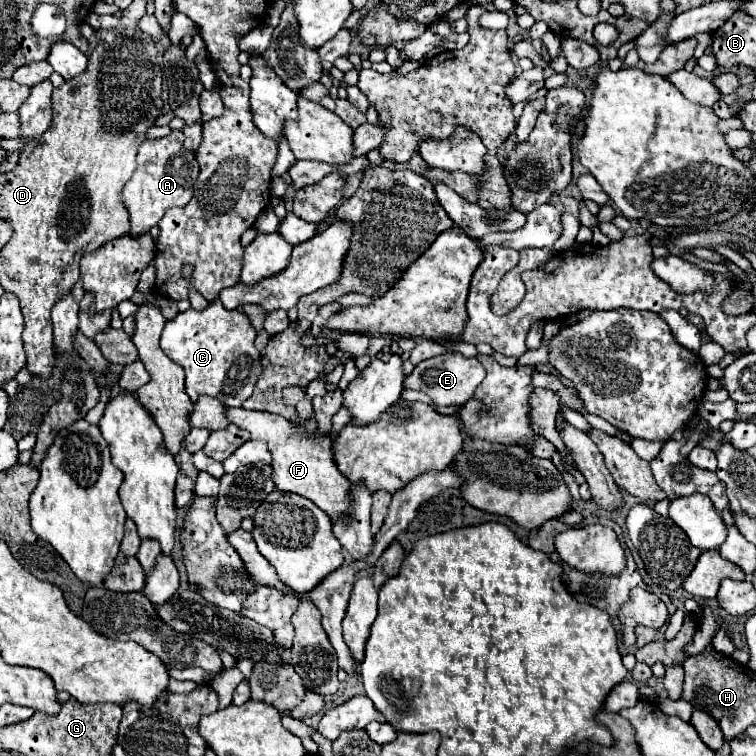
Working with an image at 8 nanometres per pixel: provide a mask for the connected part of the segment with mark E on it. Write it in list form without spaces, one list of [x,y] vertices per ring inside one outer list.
[[[448,349],[444,355],[418,363],[414,371],[406,377],[404,387],[424,391],[436,405],[462,405],[464,401],[472,399],[476,387],[484,381],[484,375],[486,371],[478,359],[468,359],[454,349]]]

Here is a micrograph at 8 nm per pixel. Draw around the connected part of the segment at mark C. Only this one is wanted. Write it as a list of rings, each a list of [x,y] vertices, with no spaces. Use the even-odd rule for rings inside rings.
[[[216,299],[204,311],[188,309],[168,321],[160,337],[160,347],[184,369],[186,393],[192,403],[196,403],[200,395],[210,395],[220,399],[226,407],[242,407],[262,373],[254,339],[256,331],[248,317],[240,311],[226,311],[220,299]]]

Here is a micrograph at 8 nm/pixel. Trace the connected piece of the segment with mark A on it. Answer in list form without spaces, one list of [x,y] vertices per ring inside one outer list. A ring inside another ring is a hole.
[[[172,131],[170,135],[154,141],[144,141],[138,147],[136,171],[132,179],[122,189],[122,203],[130,215],[130,235],[138,237],[148,233],[150,227],[158,225],[168,207],[184,207],[192,195],[198,179],[198,163],[192,151],[184,149],[182,131]]]

